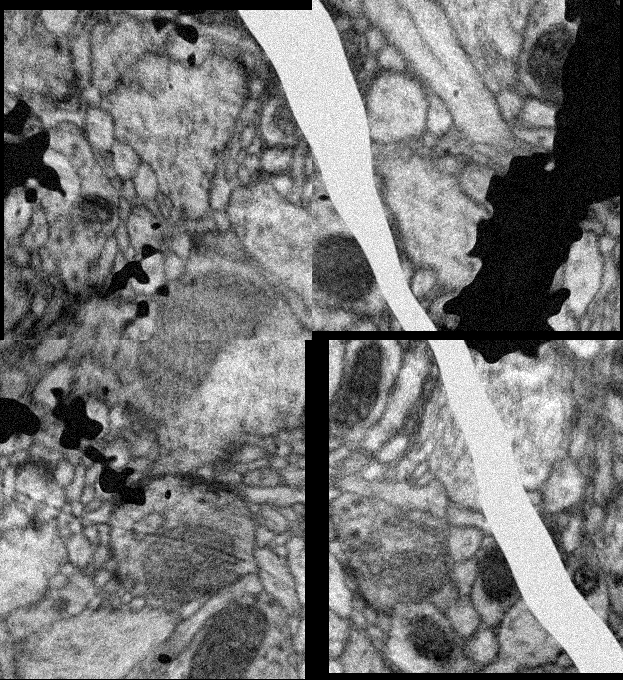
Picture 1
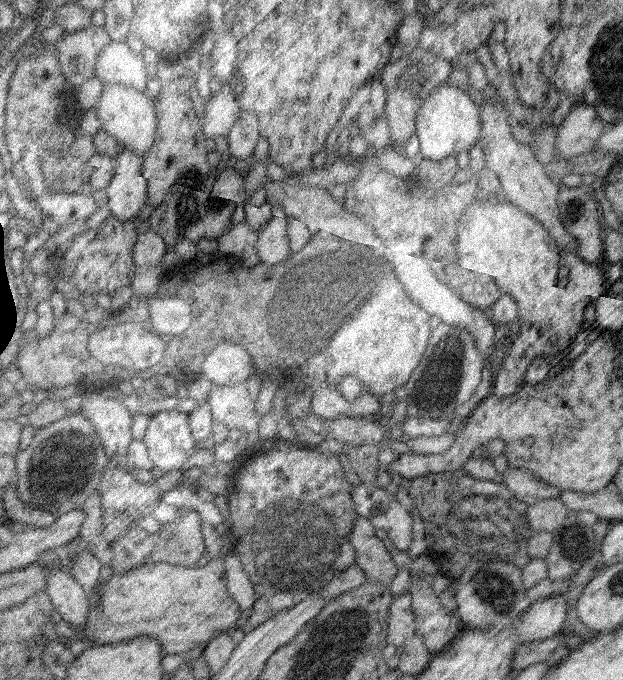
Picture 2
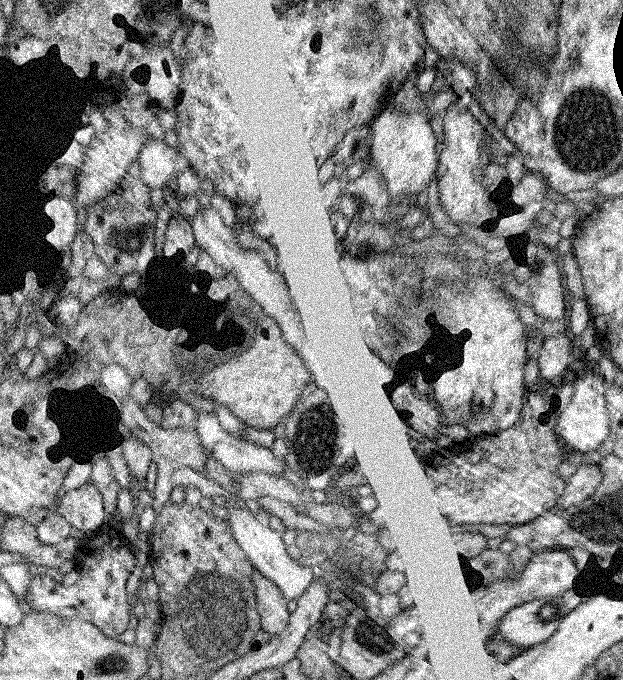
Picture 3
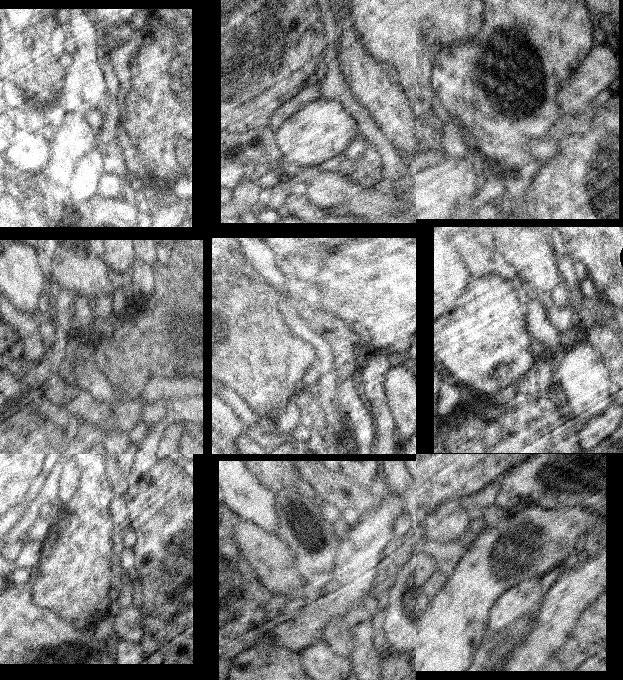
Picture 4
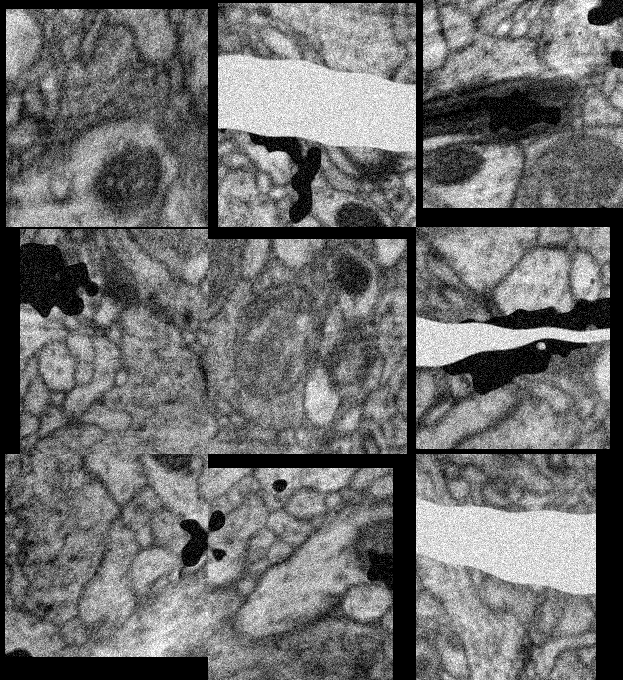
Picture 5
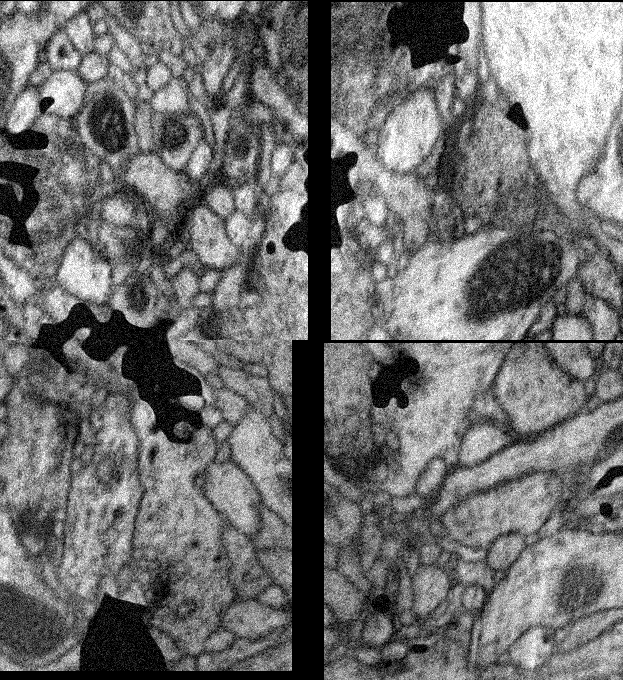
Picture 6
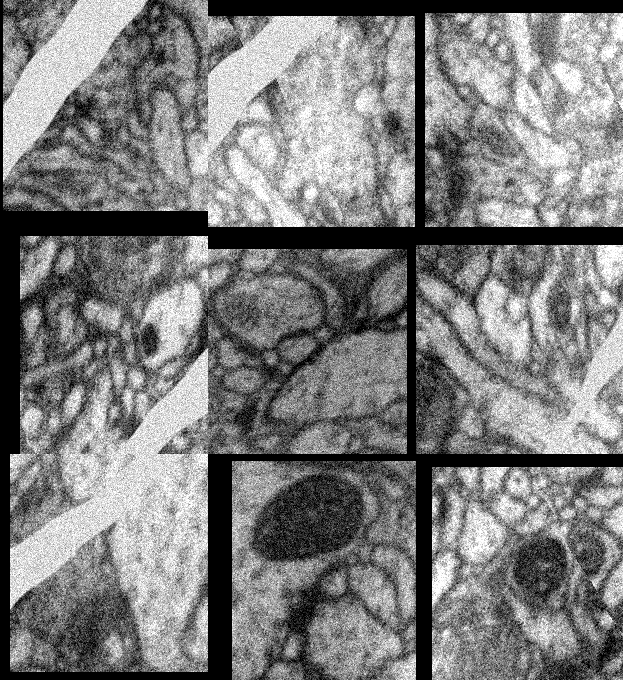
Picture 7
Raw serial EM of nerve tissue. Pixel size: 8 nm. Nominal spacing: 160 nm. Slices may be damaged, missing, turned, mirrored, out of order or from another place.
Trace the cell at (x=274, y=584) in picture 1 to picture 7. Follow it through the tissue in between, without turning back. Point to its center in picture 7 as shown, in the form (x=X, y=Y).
(x=471, y=63)

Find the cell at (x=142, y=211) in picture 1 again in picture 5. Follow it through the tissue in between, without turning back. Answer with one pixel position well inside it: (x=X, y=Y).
(x=56, y=360)

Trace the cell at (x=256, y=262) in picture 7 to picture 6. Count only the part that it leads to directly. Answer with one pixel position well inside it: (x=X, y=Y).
(x=484, y=441)

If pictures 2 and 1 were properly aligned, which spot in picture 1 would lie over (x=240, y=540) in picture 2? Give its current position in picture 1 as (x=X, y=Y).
(x=129, y=569)

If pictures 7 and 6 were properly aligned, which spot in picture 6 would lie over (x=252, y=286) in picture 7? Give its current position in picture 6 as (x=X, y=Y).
(x=470, y=492)

